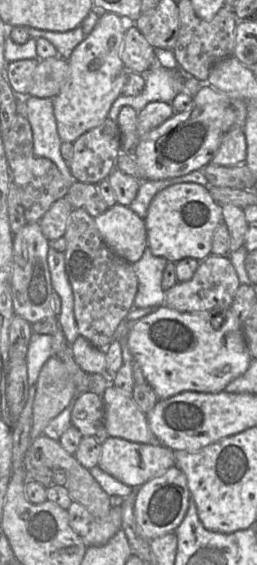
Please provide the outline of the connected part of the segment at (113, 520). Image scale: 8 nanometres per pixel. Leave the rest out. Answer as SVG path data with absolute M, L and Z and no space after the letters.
M72 501L67 512L71 528L87 548L105 545L122 526L122 506L111 507L106 517L97 518L83 505Z

